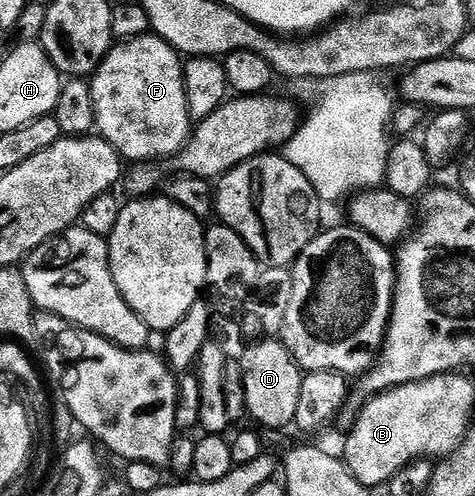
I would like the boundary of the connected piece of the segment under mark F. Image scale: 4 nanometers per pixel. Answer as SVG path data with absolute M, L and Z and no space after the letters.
M155 35L129 37L113 44L90 78L96 129L132 163L152 163L155 157L175 158L194 132L184 90L181 54Z

